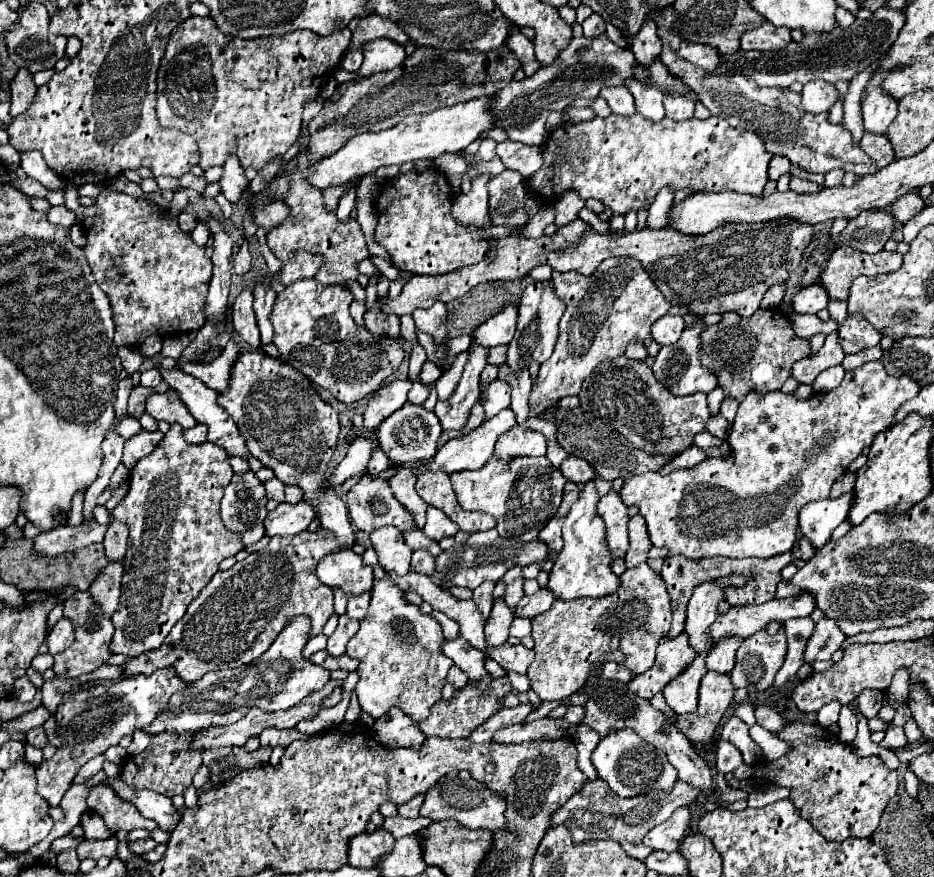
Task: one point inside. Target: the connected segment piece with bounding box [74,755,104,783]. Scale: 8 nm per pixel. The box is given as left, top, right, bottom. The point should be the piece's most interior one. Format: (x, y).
(90, 769)

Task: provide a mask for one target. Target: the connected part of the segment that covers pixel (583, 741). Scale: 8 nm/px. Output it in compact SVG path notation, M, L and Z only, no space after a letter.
M584 723L578 725L578 731L574 735L574 745L578 749L578 767L586 775L586 783L598 779L598 773L590 761L590 755L594 751L594 747L598 745L598 741L600 741L600 735L594 735L590 731L590 727L584 727Z

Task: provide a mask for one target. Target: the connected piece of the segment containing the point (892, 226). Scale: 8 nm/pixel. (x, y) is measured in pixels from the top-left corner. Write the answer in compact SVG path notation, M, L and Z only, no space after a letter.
M862 211L856 219L848 221L840 235L840 245L854 247L866 253L878 253L886 241L896 233L896 219L882 211Z

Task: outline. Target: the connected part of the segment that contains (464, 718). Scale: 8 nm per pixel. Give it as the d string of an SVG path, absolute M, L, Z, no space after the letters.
M504 675L504 677L492 677L490 679L490 685L482 691L478 689L476 683L470 683L466 685L464 689L458 689L454 691L452 699L450 701L444 701L440 699L438 703L434 703L434 707L430 709L430 715L422 719L420 723L420 729L426 737L448 737L448 739L458 739L458 737L468 737L476 727L480 727L488 717L492 717L496 711L502 709L500 705L500 687L512 687L510 685L510 679Z

